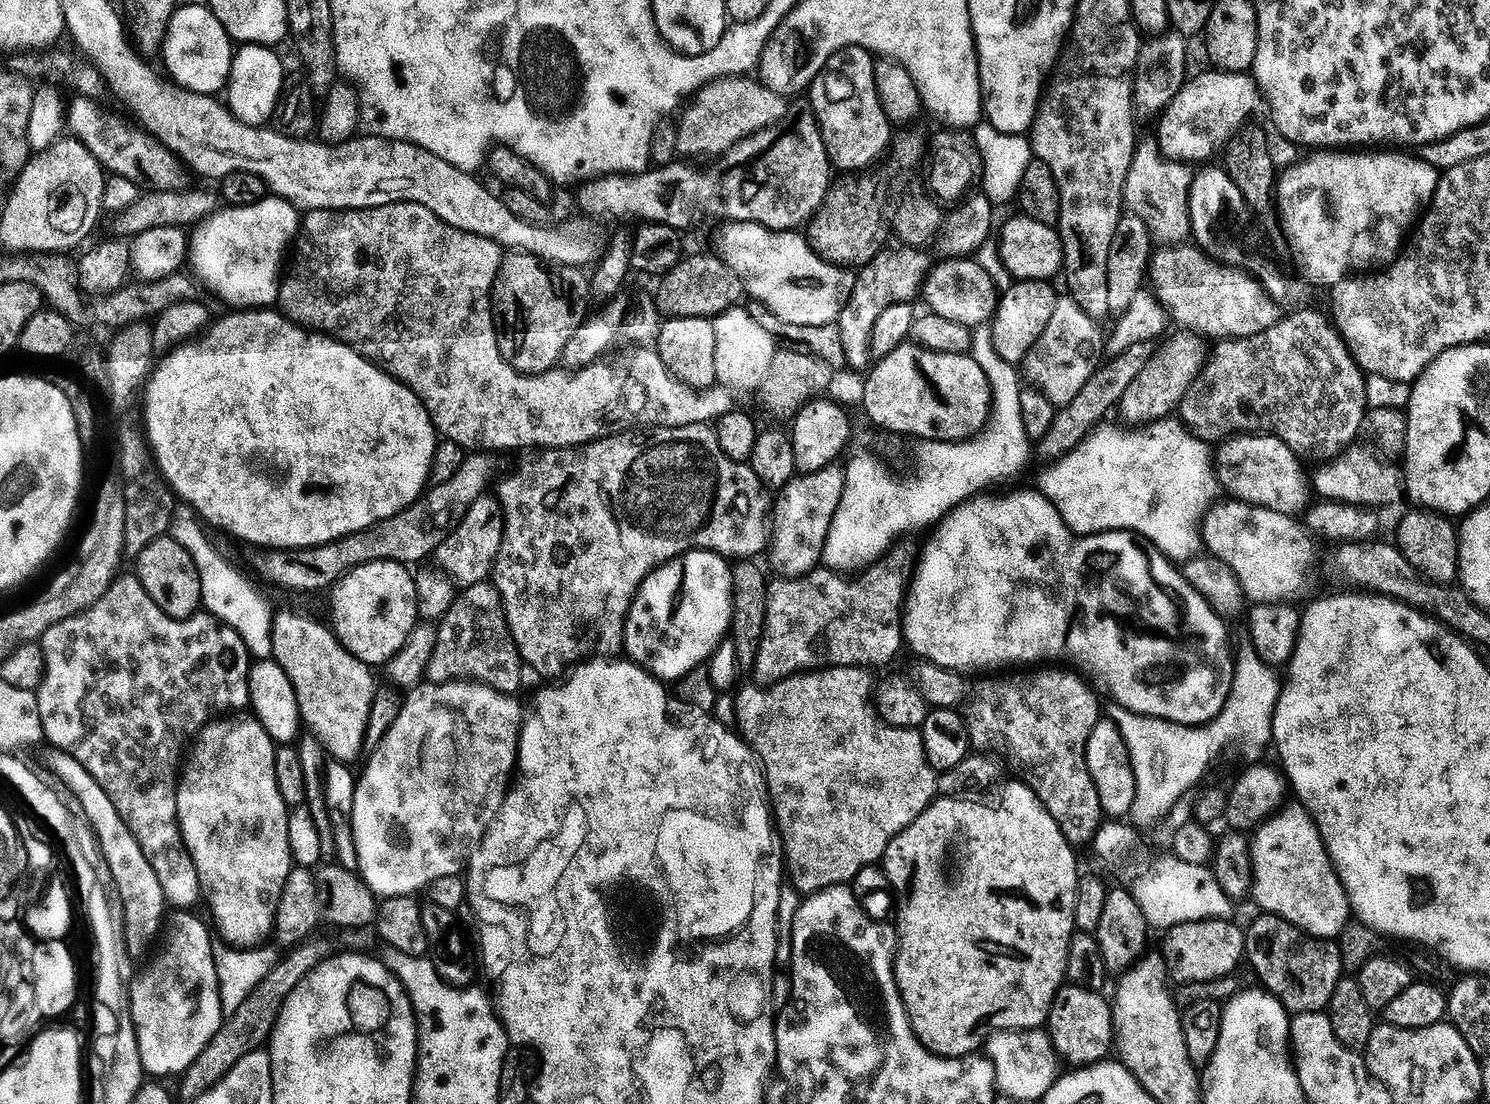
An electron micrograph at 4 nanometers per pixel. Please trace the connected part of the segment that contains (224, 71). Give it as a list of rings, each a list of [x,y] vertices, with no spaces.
[[[203,3],[200,4],[192,4],[186,10],[184,8],[177,11],[167,21],[162,59],[164,58],[164,64],[168,67],[167,75],[181,88],[210,96],[225,91],[228,75],[232,72],[234,41],[222,22],[218,22],[216,15]]]

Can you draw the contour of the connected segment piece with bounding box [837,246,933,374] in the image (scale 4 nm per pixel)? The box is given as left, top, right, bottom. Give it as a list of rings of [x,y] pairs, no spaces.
[[[899,246],[877,252],[876,256],[858,273],[858,280],[849,293],[847,303],[839,316],[837,328],[842,334],[843,349],[846,351],[846,366],[858,373],[865,373],[872,364],[870,353],[866,348],[866,330],[873,328],[876,321],[888,307],[896,304],[913,303],[916,296],[921,295],[922,289],[933,271],[932,260],[916,246]]]

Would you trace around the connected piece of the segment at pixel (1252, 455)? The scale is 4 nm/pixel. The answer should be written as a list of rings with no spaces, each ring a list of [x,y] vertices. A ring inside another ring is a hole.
[[[1233,436],[1218,448],[1218,479],[1225,493],[1229,492],[1233,501],[1252,504],[1255,508],[1274,510],[1278,514],[1303,517],[1314,504],[1314,484],[1300,465],[1301,457],[1273,436]]]

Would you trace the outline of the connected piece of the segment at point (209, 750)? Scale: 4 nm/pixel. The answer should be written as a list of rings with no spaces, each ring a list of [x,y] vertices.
[[[232,714],[217,719],[199,736],[200,745],[193,750],[192,761],[183,765],[176,785],[176,818],[180,821],[180,833],[184,835],[184,847],[196,867],[203,899],[212,907],[212,916],[221,934],[229,940],[227,943],[237,950],[259,949],[265,943],[263,940],[273,935],[276,907],[294,867],[288,841],[290,809],[276,781],[278,745],[252,714]]]

